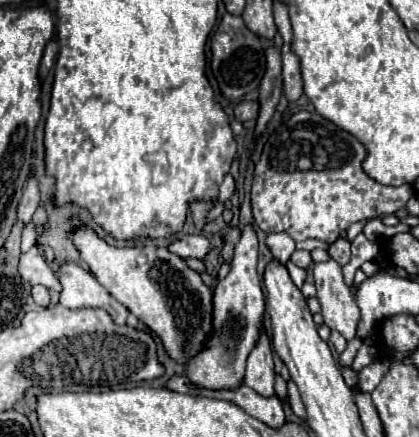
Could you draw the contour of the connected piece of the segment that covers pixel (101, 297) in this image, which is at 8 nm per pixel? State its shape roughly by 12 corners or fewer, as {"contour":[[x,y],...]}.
{"contour":[[62,263],[60,305],[100,307],[124,325],[128,309],[78,263]]}

